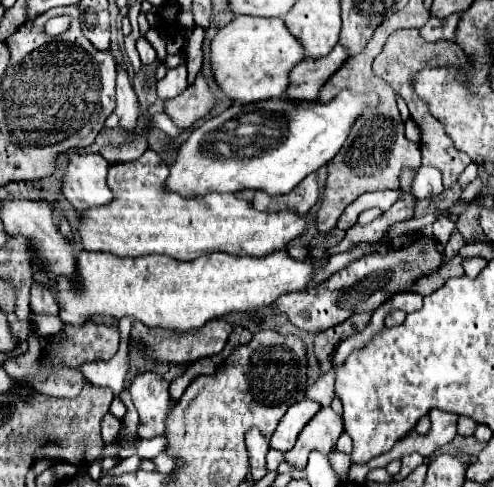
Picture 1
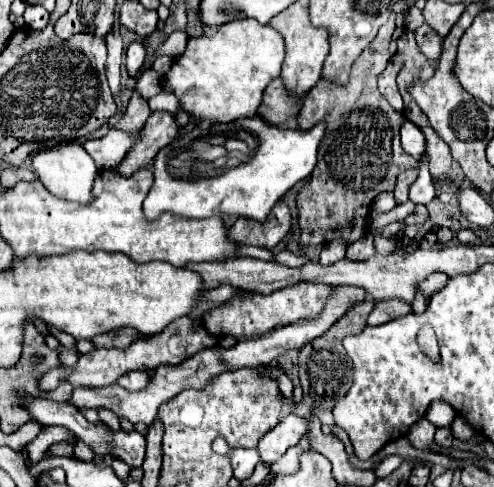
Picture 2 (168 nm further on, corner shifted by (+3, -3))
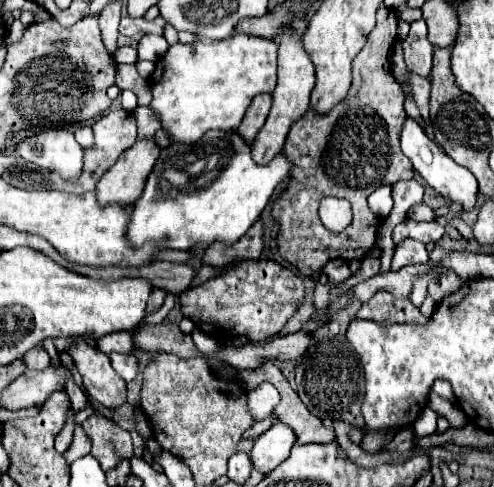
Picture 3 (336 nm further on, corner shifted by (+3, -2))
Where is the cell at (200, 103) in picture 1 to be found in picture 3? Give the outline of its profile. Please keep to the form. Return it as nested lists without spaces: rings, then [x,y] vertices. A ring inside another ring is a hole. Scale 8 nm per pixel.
[[[154,139],[136,141],[128,151],[124,151],[118,161],[102,175],[96,185],[96,195],[100,205],[122,205],[130,207],[144,191],[146,177],[150,175],[160,149]]]

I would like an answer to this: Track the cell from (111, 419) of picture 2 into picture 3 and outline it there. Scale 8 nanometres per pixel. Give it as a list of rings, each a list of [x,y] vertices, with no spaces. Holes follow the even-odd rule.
[[[92,415],[82,423],[86,435],[92,441],[91,454],[100,461],[104,471],[114,469],[128,455],[132,455],[130,433],[120,429],[104,415]]]

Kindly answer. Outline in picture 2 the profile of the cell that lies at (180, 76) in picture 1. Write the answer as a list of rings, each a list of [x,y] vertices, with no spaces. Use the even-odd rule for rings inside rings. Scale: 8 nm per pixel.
[[[162,90],[160,94],[152,96],[148,100],[150,110],[160,110],[160,112],[180,112],[180,100],[176,100],[176,94],[172,90]]]

